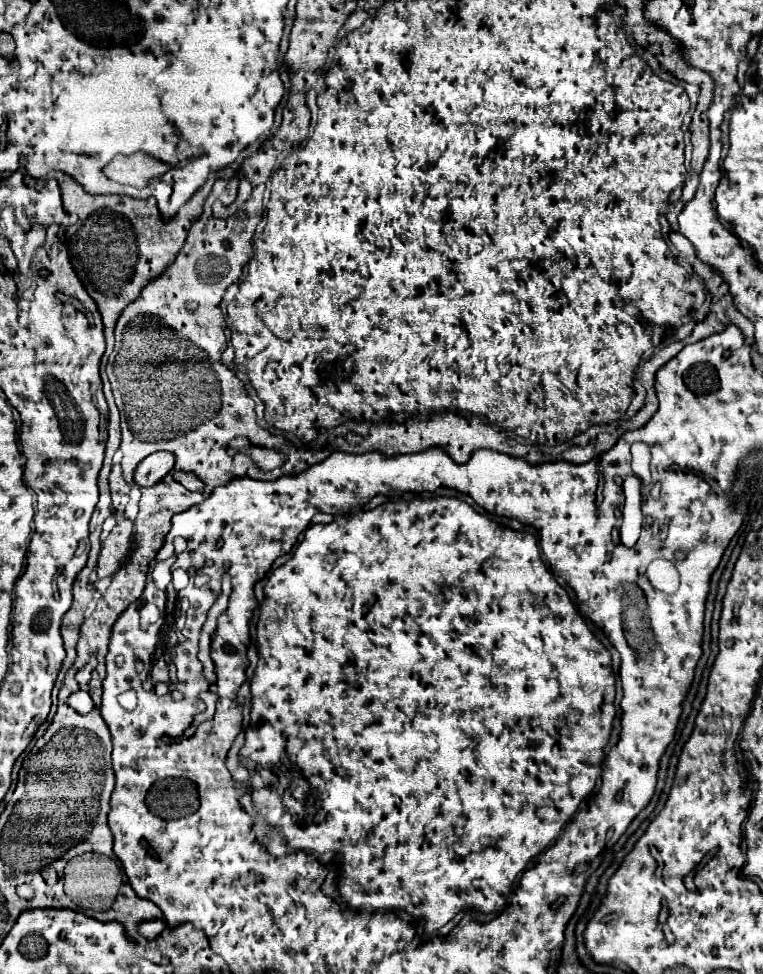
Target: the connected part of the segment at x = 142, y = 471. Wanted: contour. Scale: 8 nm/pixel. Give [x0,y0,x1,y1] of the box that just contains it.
[134,452,174,486]

